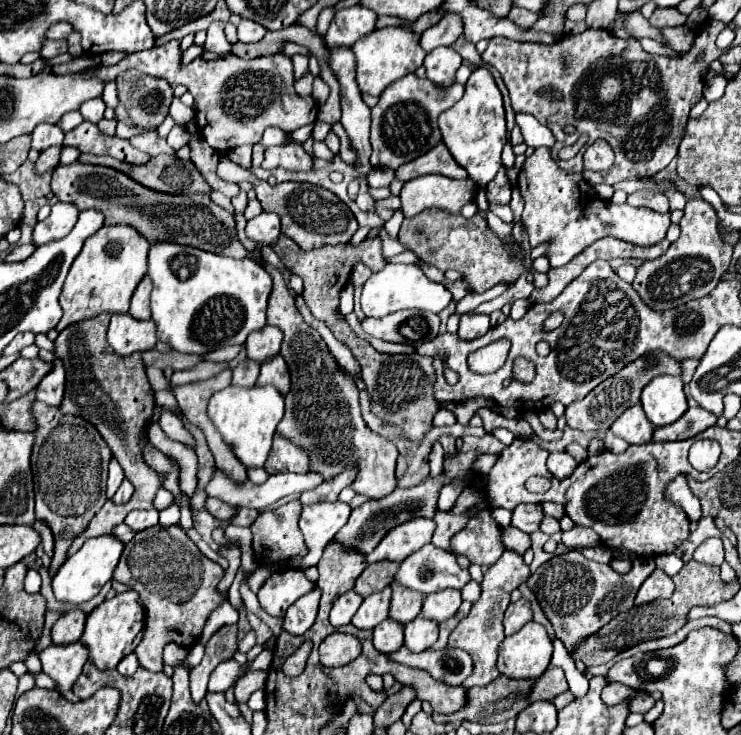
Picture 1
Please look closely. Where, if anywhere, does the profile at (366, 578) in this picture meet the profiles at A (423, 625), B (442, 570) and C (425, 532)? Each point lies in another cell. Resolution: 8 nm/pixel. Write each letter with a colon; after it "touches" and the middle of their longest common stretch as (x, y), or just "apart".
A: apart
B: touches (396, 572)
C: touches (384, 560)

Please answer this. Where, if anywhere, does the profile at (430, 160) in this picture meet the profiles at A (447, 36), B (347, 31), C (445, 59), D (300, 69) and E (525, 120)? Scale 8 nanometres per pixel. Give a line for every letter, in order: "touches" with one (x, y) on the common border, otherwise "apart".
A: apart
B: apart
C: apart
D: apart
E: apart

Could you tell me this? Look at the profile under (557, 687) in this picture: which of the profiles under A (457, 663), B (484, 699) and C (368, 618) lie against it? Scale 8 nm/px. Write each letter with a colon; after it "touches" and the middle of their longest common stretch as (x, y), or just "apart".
A: apart
B: touches (529, 691)
C: apart

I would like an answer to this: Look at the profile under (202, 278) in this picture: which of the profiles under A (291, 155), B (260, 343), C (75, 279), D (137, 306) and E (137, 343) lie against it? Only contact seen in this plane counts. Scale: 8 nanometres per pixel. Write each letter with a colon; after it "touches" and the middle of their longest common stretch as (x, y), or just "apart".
A: apart
B: touches (252, 332)
C: touches (146, 258)
D: touches (150, 293)
E: touches (155, 326)

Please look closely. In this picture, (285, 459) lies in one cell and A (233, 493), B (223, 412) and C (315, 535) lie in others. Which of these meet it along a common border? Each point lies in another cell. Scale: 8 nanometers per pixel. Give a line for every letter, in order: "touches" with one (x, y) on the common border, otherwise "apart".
A: touches (289, 472)
B: touches (269, 449)
C: apart

